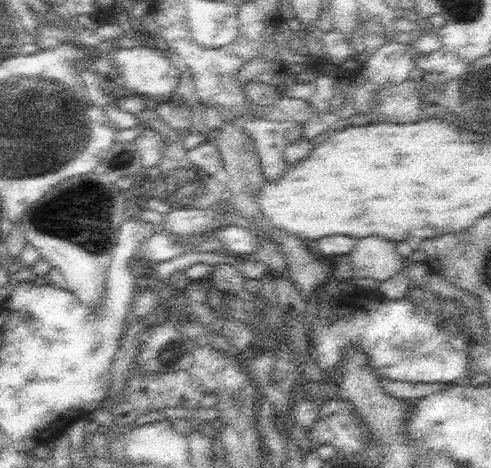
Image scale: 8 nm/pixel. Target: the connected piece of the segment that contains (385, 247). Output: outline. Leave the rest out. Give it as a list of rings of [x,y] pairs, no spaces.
[[[374,235],[358,239],[347,260],[354,271],[354,280],[370,277],[380,284],[402,271],[404,259],[398,252],[397,243]]]

